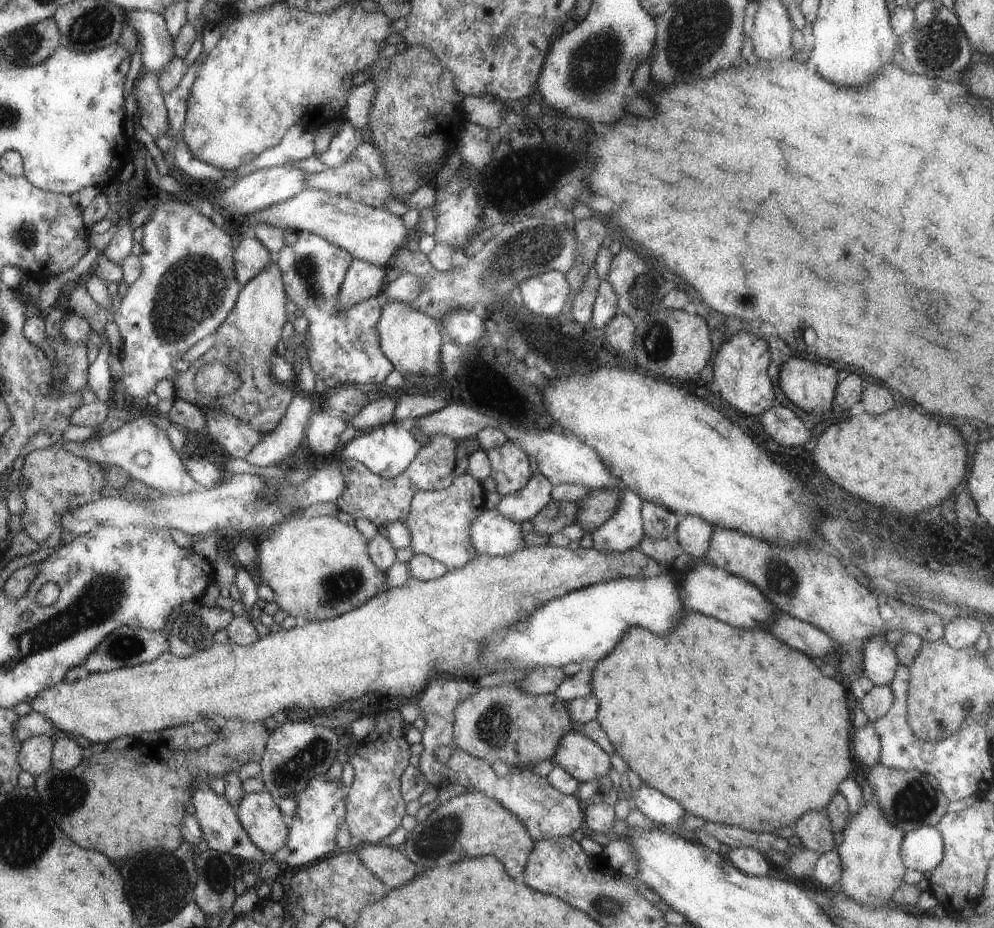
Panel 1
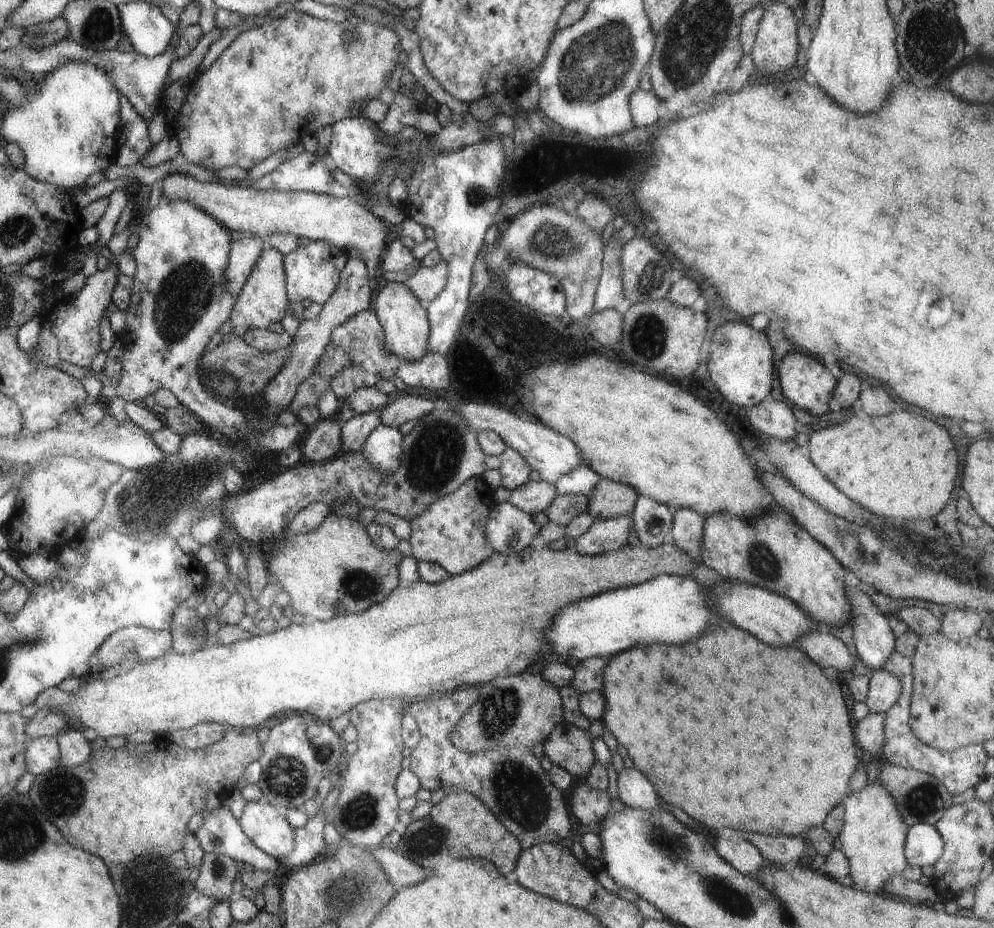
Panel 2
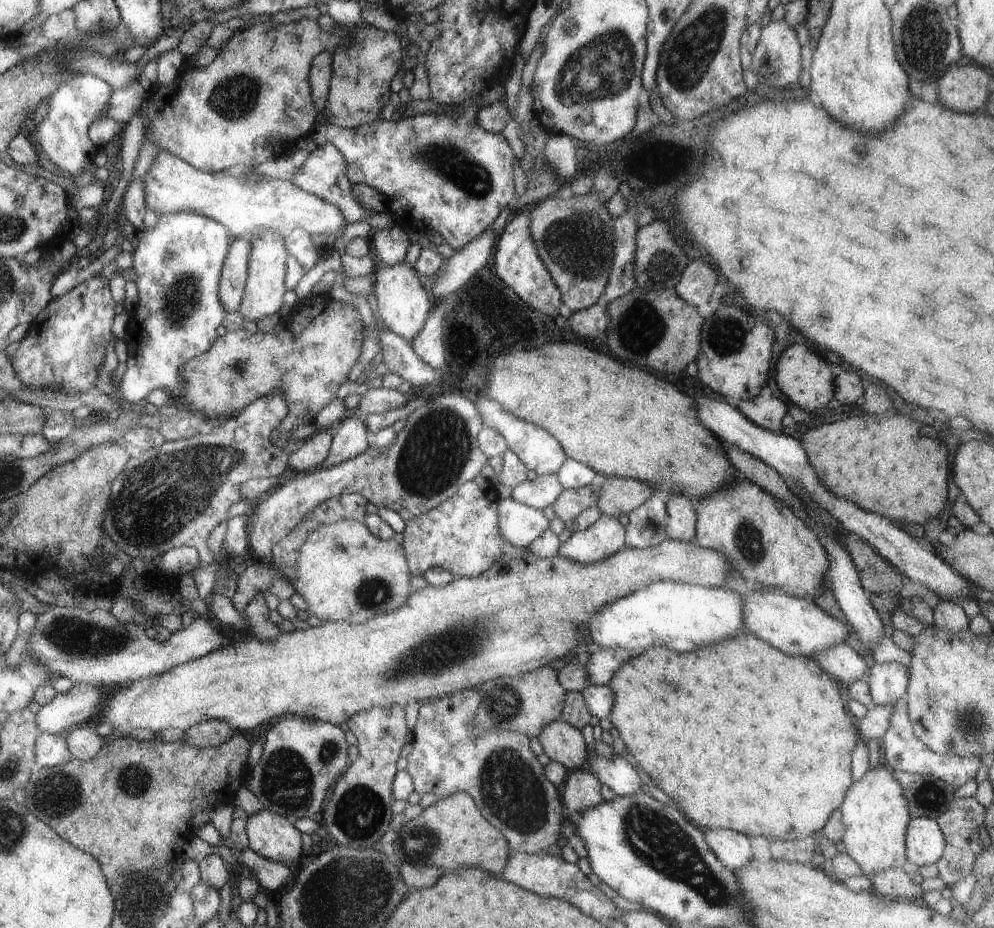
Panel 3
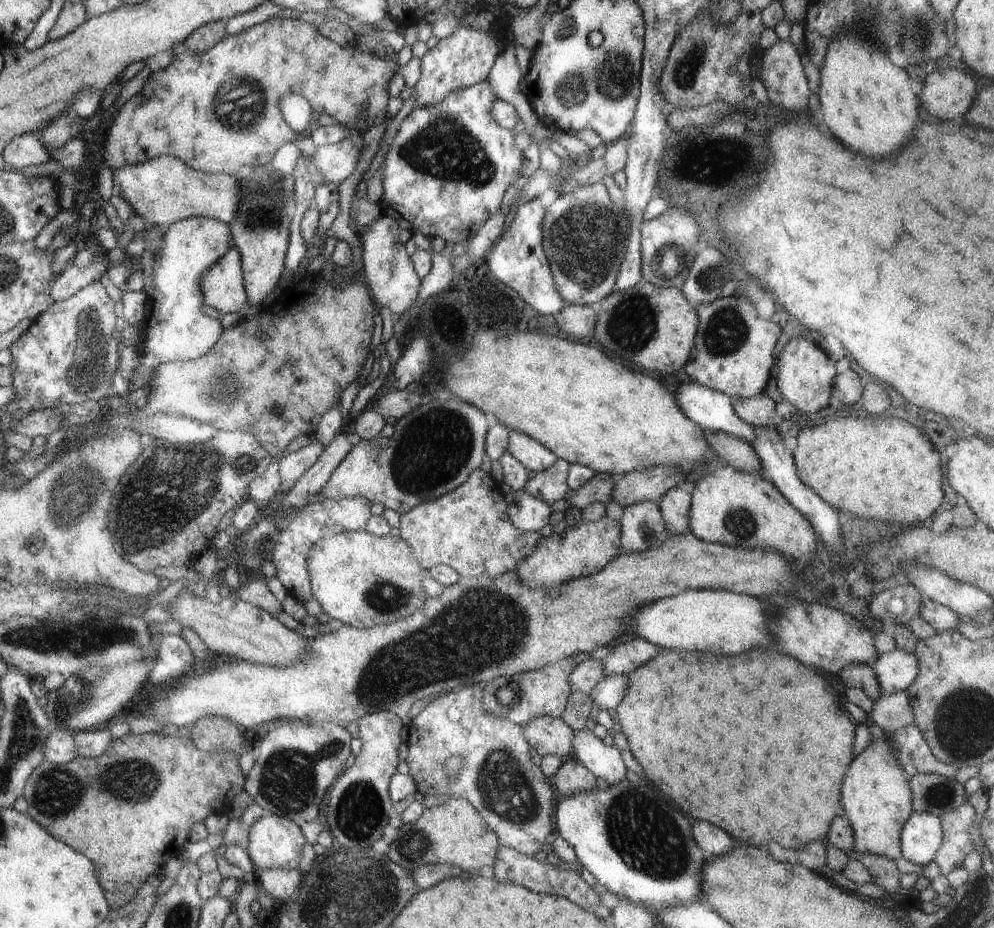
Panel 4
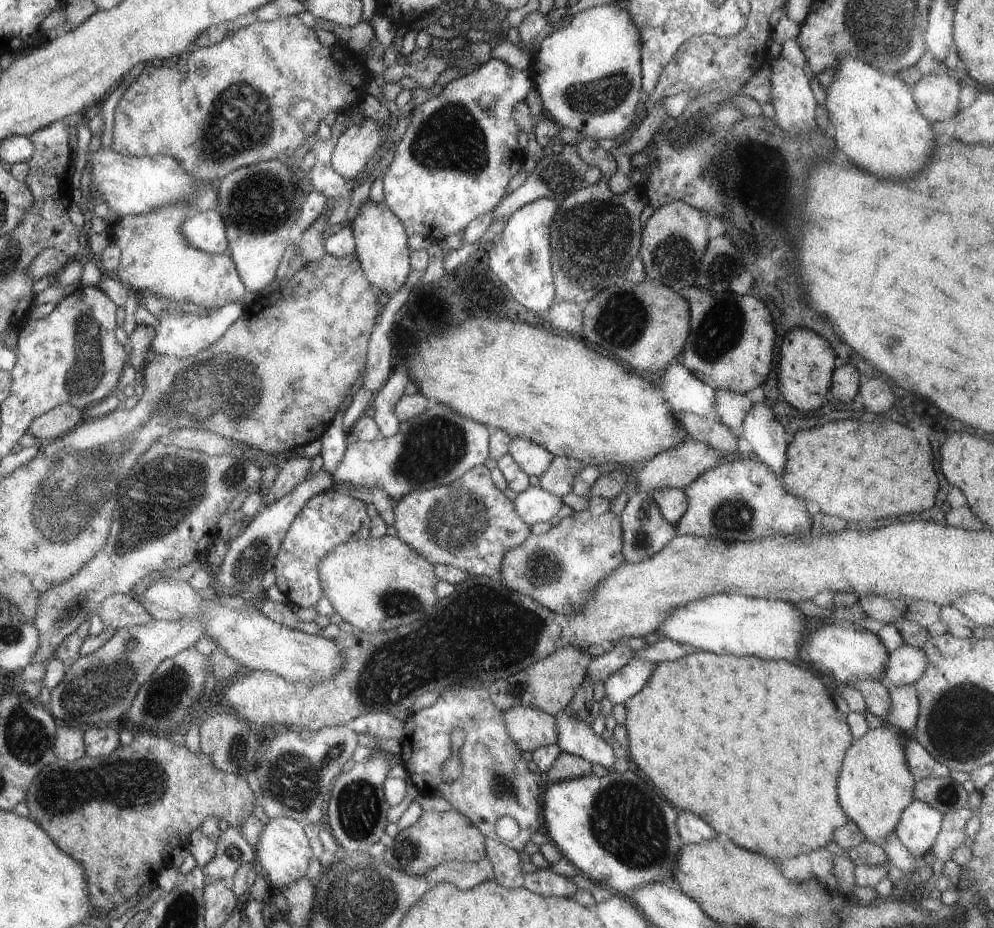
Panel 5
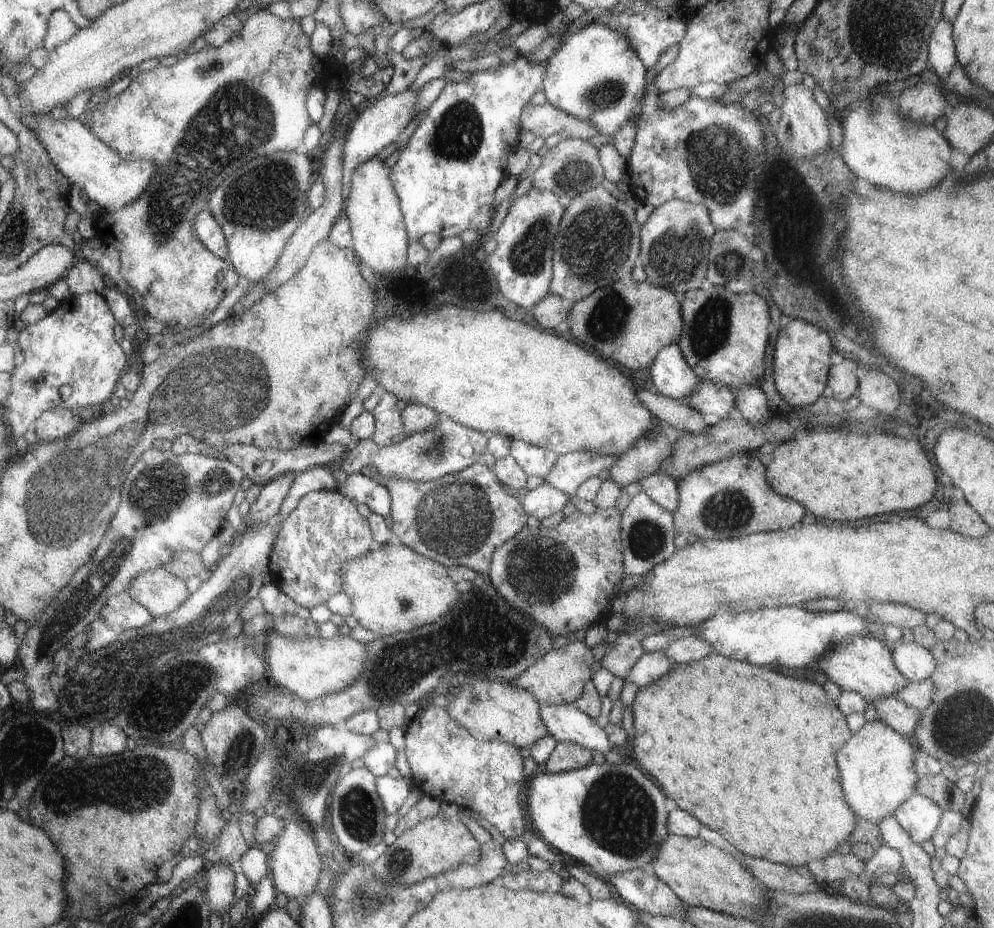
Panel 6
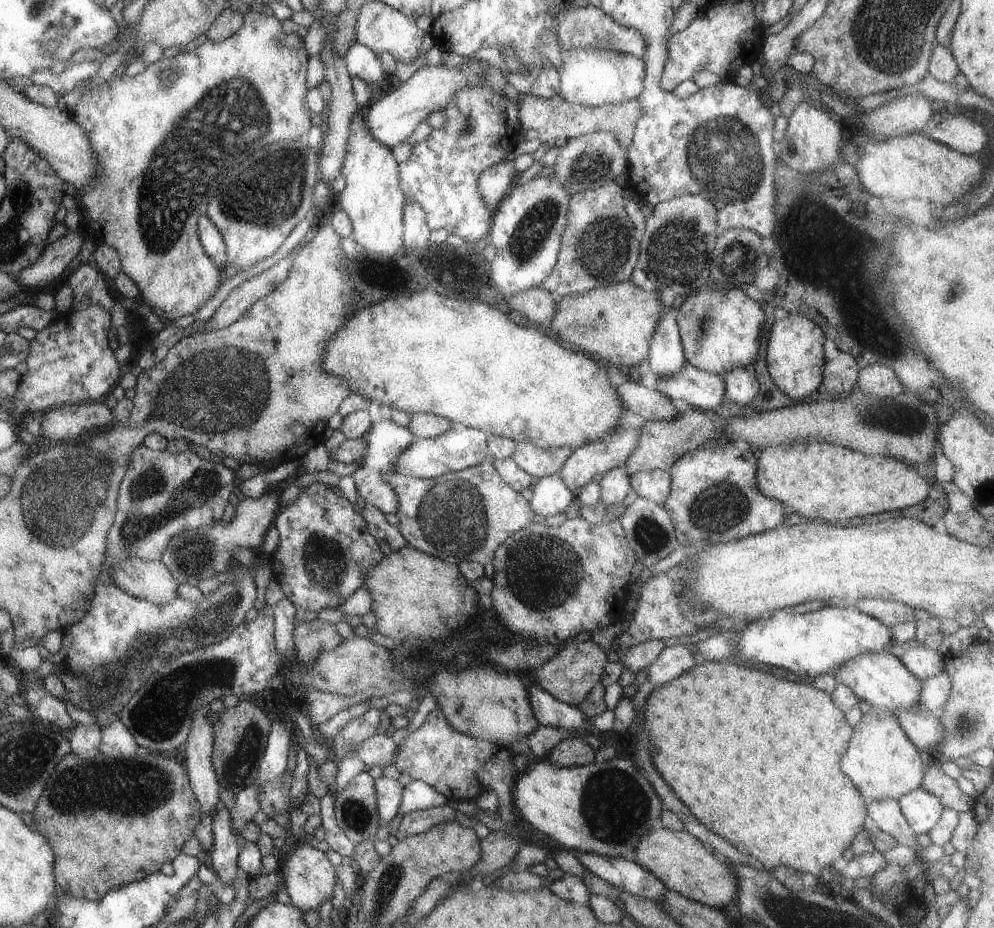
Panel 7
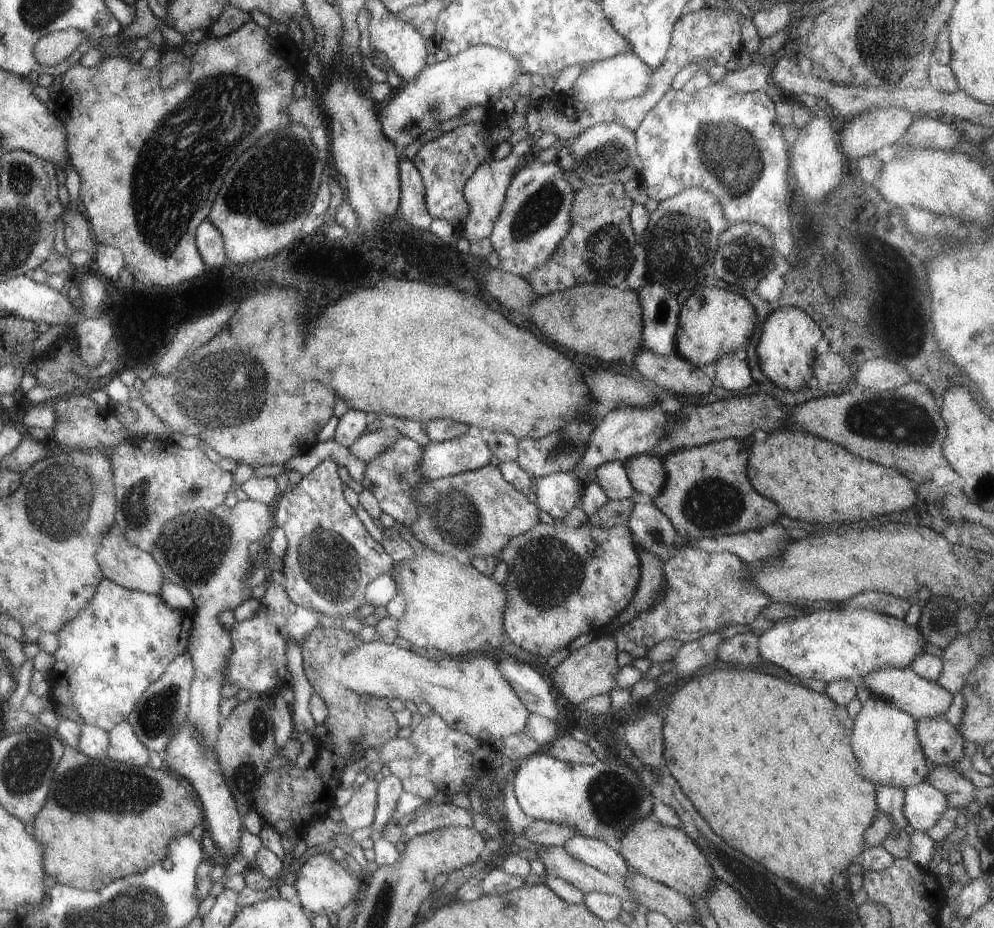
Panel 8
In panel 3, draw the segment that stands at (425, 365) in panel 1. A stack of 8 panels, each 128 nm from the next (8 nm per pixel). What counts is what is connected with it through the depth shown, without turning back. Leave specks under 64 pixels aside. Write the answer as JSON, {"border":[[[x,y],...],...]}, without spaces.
{"border":[[[403,260],[391,265],[377,263],[373,270],[372,291],[377,305],[375,314],[377,323],[387,331],[408,341],[418,333],[428,312],[433,307],[431,295],[421,286],[415,269]]]}

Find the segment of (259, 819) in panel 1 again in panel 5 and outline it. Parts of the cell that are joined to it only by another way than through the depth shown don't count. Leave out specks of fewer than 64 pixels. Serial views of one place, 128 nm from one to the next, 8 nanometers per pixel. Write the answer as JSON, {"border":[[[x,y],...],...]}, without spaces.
{"border":[[[268,817],[263,820],[264,827],[253,846],[253,860],[259,863],[268,884],[271,888],[284,887],[299,877],[305,877],[313,852],[304,831],[304,824],[285,817]]]}

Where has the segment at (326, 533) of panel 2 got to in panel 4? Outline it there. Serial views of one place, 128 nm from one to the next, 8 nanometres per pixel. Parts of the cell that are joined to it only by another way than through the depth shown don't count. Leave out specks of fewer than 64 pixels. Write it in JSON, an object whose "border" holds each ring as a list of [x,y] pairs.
{"border":[[[364,529],[338,532],[334,535],[319,539],[311,547],[306,558],[306,569],[310,580],[310,591],[313,599],[317,600],[331,622],[345,622],[351,626],[377,626],[393,622],[401,616],[415,612],[425,594],[421,590],[422,580],[426,571],[419,564],[411,547],[401,537],[389,535],[372,535]]]}

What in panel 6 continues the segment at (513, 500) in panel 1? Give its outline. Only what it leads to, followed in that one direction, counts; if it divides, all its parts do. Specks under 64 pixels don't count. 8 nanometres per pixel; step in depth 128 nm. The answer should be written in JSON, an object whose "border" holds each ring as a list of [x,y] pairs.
{"border":[[[569,452],[558,458],[543,480],[555,490],[572,496],[587,478],[597,477],[601,470],[609,470],[618,459],[617,455],[587,452]]]}

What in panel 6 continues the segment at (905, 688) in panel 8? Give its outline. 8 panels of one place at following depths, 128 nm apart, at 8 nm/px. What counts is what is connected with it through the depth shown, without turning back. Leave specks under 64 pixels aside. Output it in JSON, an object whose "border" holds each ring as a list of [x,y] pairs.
{"border":[[[871,634],[854,635],[834,645],[820,655],[815,664],[819,664],[821,672],[839,686],[841,691],[853,691],[861,695],[868,703],[877,697],[890,697],[901,690],[908,682],[893,664],[890,650]]]}

